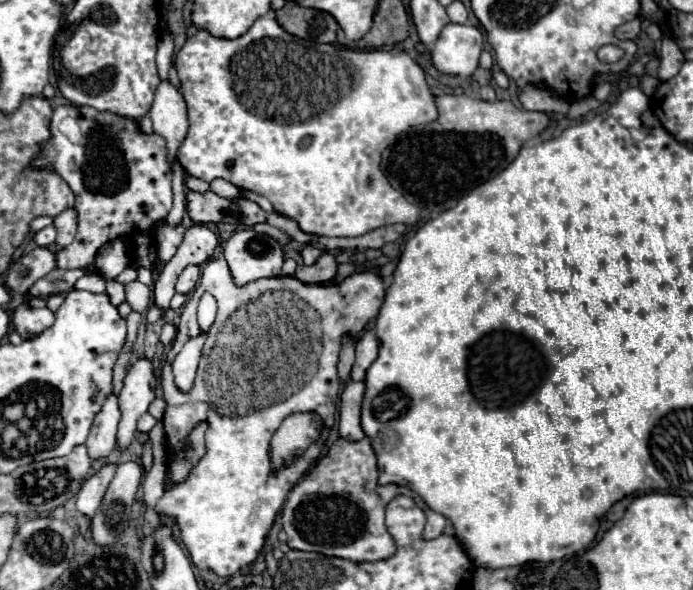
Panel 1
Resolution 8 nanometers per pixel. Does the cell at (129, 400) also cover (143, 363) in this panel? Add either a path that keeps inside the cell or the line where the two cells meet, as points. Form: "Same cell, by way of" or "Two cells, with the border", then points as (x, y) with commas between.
Same cell, by way of (133, 400)

